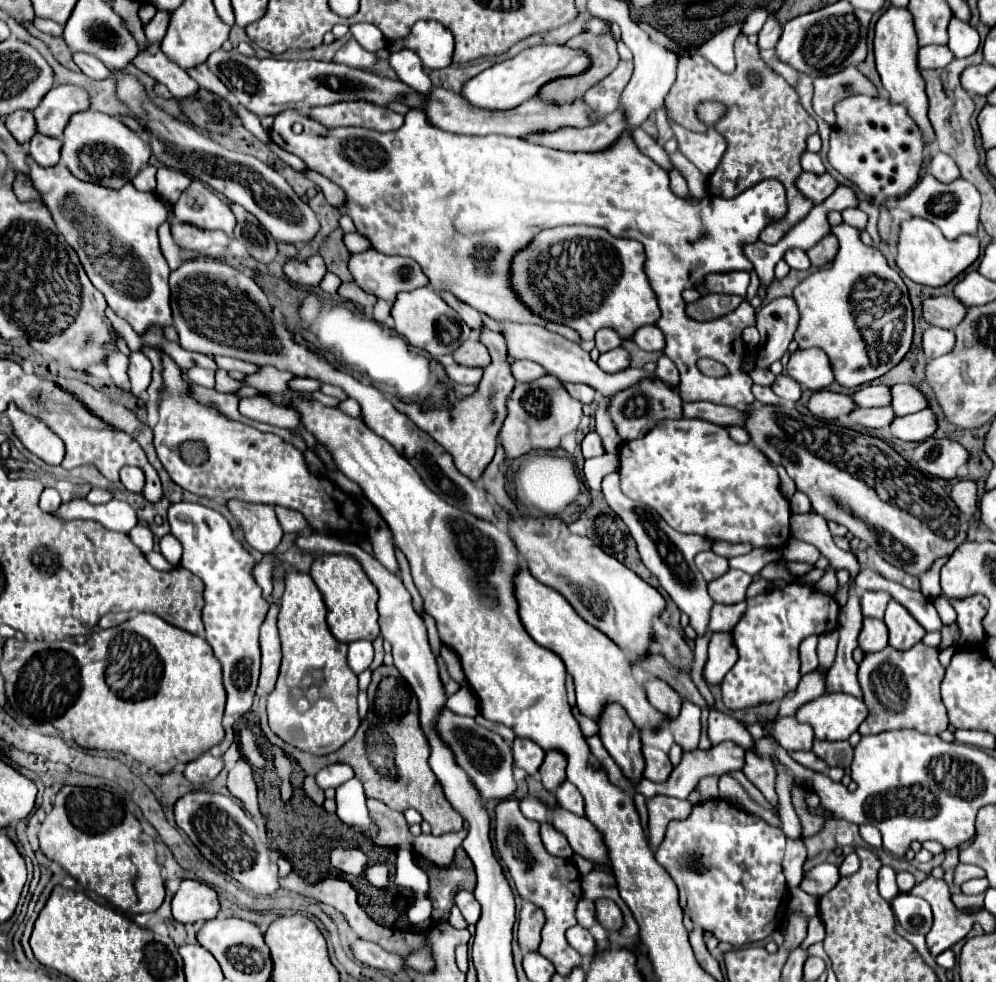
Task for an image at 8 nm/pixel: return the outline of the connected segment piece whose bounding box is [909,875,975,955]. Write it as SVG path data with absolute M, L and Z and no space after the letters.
M927 875L927 879L915 885L909 893L927 899L933 909L933 929L927 935L927 947L933 955L939 955L945 949L953 947L971 931L975 915L961 911L953 905L945 879L935 879L933 875Z

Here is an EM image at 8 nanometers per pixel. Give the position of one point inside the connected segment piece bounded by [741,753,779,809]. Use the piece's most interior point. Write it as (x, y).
(760, 770)

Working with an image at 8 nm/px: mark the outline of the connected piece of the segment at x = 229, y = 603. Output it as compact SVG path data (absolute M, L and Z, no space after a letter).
M185 501L171 503L167 519L171 533L183 543L181 567L189 569L205 583L205 639L223 665L223 685L227 691L225 715L243 715L253 705L259 679L259 627L269 611L269 601L261 597L261 587L251 575L255 559L235 541L227 519L215 509Z

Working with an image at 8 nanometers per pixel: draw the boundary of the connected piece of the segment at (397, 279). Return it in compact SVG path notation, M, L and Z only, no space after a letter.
M375 249L353 255L349 261L349 271L351 271L355 283L361 285L361 289L365 289L367 293L373 293L379 299L385 299L389 303L393 303L397 293L401 293L401 291L413 291L413 289L429 285L429 279L425 277L425 273L421 273L421 267L413 259L381 255Z

